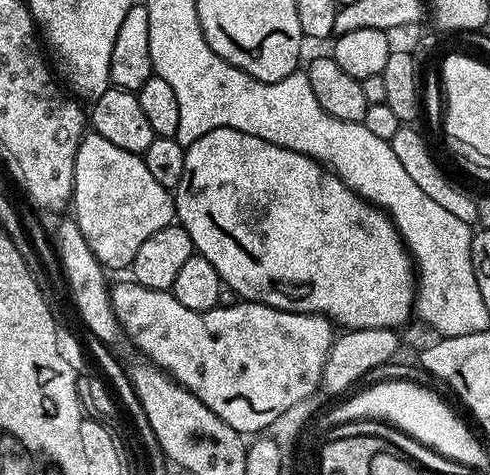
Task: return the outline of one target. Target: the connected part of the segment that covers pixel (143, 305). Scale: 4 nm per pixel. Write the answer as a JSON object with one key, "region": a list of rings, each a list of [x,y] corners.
{"region":[[[133,280],[122,282],[118,287],[115,285],[110,292],[110,303],[123,335],[134,341],[135,348],[142,356],[158,369],[165,370],[179,386],[185,386],[208,409],[216,412],[224,424],[243,436],[257,435],[262,432],[257,430],[265,426],[273,427],[277,417],[288,412],[298,402],[309,399],[313,390],[319,389],[322,369],[336,337],[330,319],[320,314],[276,310],[262,302],[245,300],[235,301],[235,306],[193,310],[184,308],[184,304],[180,304],[173,293],[144,288]]]}

